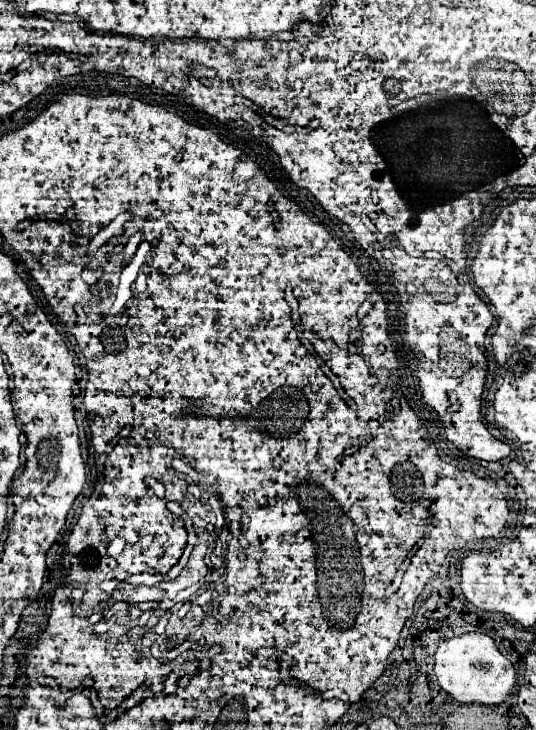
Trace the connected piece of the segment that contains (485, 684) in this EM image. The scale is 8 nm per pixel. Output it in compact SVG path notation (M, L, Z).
M462 634L442 642L434 654L434 676L440 688L462 704L500 704L516 682L516 672L504 654L496 648L494 640L486 634Z

